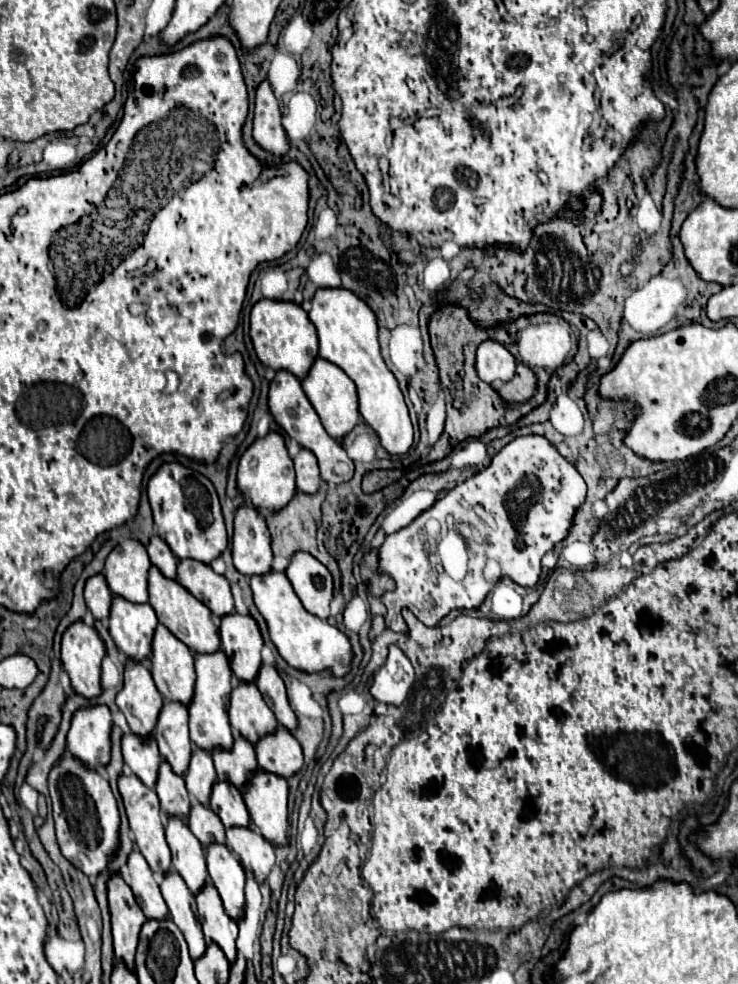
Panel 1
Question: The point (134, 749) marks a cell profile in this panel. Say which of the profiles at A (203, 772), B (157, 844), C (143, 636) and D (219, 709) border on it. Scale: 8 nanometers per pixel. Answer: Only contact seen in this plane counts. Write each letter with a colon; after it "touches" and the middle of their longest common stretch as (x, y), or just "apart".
A: apart
B: touches (141, 781)
C: apart
D: apart

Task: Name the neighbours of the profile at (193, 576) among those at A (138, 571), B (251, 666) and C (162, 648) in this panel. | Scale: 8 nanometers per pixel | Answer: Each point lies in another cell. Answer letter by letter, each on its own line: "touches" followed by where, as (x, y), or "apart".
A: apart
B: touches (226, 615)
C: apart

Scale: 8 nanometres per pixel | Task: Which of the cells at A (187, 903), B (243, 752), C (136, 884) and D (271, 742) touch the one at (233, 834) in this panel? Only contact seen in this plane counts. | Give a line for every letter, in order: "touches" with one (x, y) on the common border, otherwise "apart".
A: apart
B: apart
C: apart
D: apart

